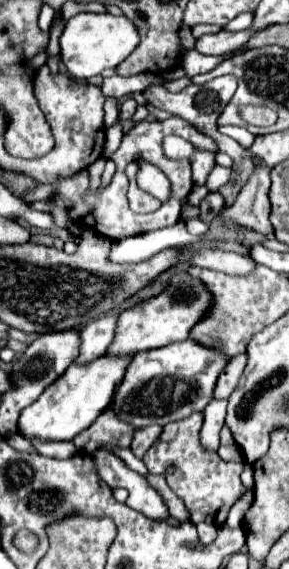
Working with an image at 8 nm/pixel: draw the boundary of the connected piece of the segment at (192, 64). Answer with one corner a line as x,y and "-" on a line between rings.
243,49
243,51
231,52
219,56
205,56
195,50
188,50
183,57
182,66
184,67
187,76
192,78
197,74
211,71
224,60
233,58
240,53
245,53
245,49

